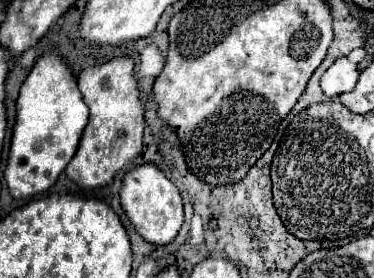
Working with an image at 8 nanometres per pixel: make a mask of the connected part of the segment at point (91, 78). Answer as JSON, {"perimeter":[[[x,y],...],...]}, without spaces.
{"perimeter":[[[116,57],[98,67],[84,69],[78,75],[78,87],[90,109],[90,121],[82,133],[76,157],[66,167],[66,175],[80,187],[94,189],[112,183],[114,175],[142,149],[144,109],[140,105],[140,89],[134,77],[134,61]]]}

